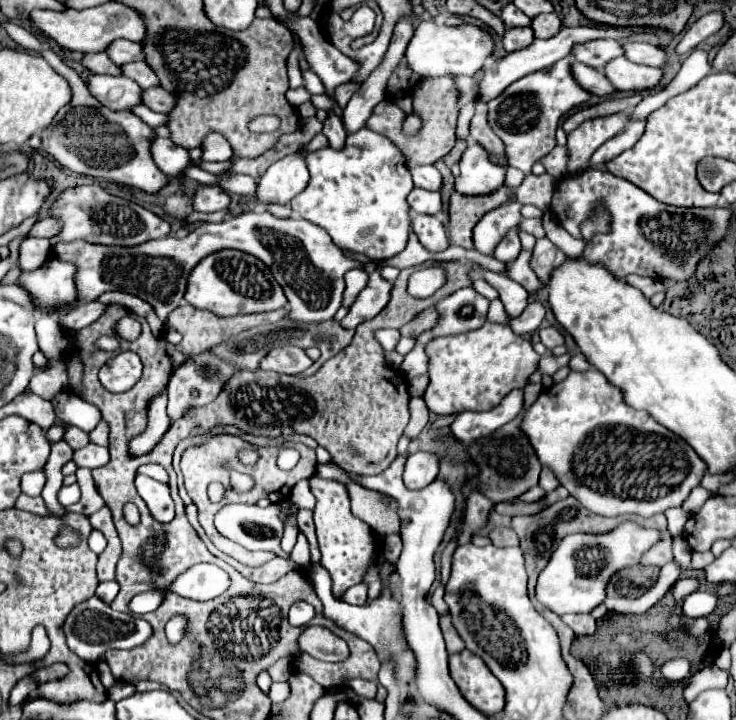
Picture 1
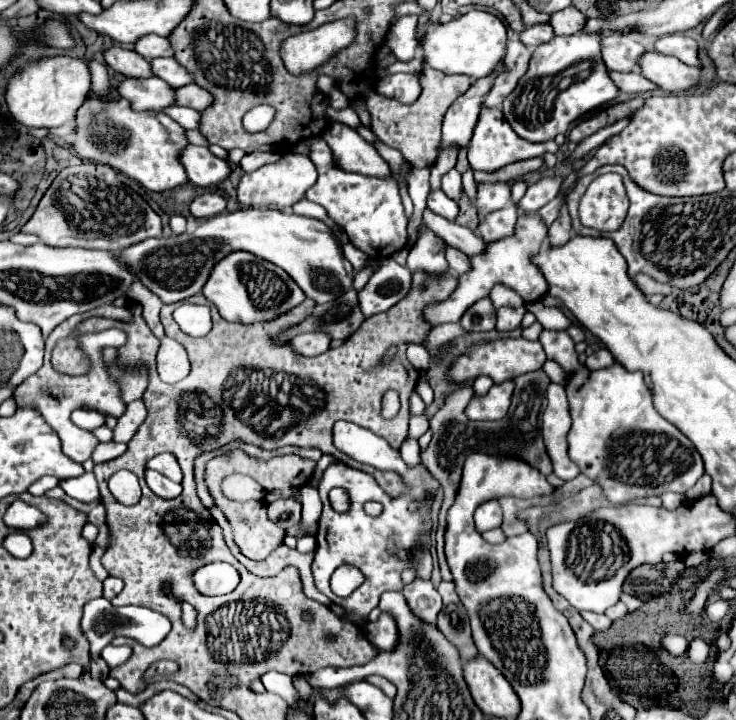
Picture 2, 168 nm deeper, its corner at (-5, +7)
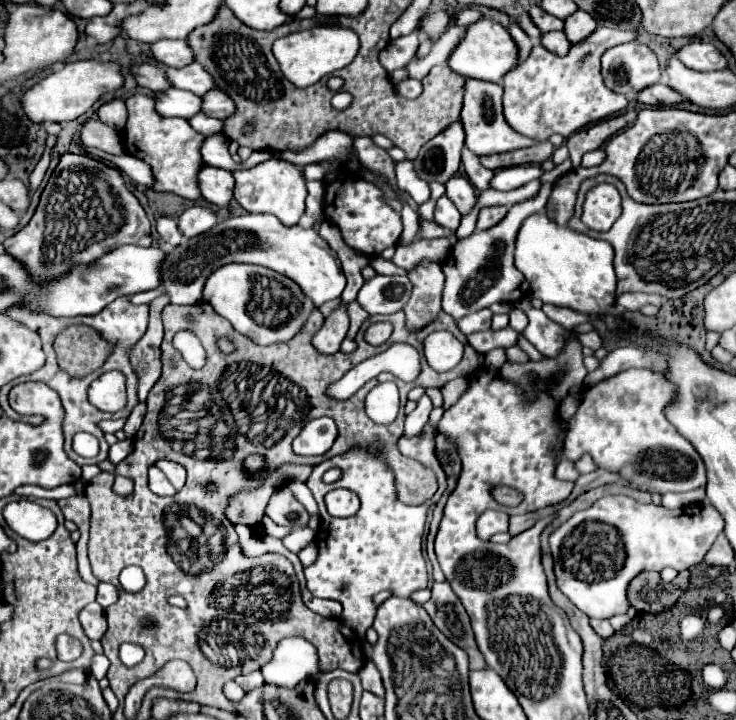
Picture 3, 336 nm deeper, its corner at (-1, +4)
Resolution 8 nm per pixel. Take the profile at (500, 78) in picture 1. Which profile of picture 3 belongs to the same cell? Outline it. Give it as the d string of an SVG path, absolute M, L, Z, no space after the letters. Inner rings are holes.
M462 122L450 124L436 138L426 142L414 160L414 170L424 182L446 184L460 168L460 152L464 146Z

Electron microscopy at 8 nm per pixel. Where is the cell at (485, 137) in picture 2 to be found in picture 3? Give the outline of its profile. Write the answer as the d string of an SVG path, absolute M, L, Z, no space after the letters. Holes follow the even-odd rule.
M466 78L464 84L464 106L462 106L462 126L466 132L466 146L478 156L486 154L498 154L498 152L508 152L508 150L518 150L532 146L534 140L518 134L516 130L510 128L502 114L502 86L494 82L482 82L476 78Z

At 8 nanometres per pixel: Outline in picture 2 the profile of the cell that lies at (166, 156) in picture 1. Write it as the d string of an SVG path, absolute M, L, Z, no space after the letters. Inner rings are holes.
M188 145L180 151L180 163L188 171L188 179L194 185L208 187L208 185L218 185L230 175L230 165L224 159L214 157L208 147L198 147L198 145Z

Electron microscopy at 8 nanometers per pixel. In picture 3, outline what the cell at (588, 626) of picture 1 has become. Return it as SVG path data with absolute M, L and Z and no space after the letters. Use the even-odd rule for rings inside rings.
M592 620L590 624L598 632L598 636L602 636L602 638L610 638L614 634L614 628L610 626L608 620Z

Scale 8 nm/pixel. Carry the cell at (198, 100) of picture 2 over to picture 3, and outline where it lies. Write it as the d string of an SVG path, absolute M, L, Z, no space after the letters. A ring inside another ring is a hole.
M210 90L202 100L204 100L202 112L212 118L226 120L230 118L230 114L234 114L234 102L222 90Z

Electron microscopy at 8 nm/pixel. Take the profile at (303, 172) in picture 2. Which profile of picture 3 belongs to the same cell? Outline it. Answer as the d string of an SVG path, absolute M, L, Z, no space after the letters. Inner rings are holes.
M270 158L262 164L256 164L252 168L242 168L232 172L236 180L234 188L234 198L242 208L248 212L264 212L264 214L274 214L282 224L294 226L300 222L304 210L306 210L306 180L302 176L302 170L286 160Z

